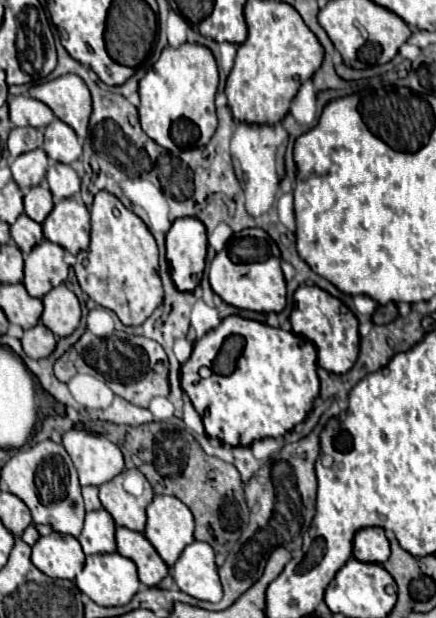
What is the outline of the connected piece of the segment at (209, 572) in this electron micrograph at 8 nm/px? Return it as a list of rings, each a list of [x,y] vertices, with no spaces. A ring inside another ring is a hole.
[[[194,540],[180,554],[174,564],[174,582],[178,588],[194,598],[220,602],[222,586],[218,578],[218,568],[214,564],[214,550],[206,542]]]

